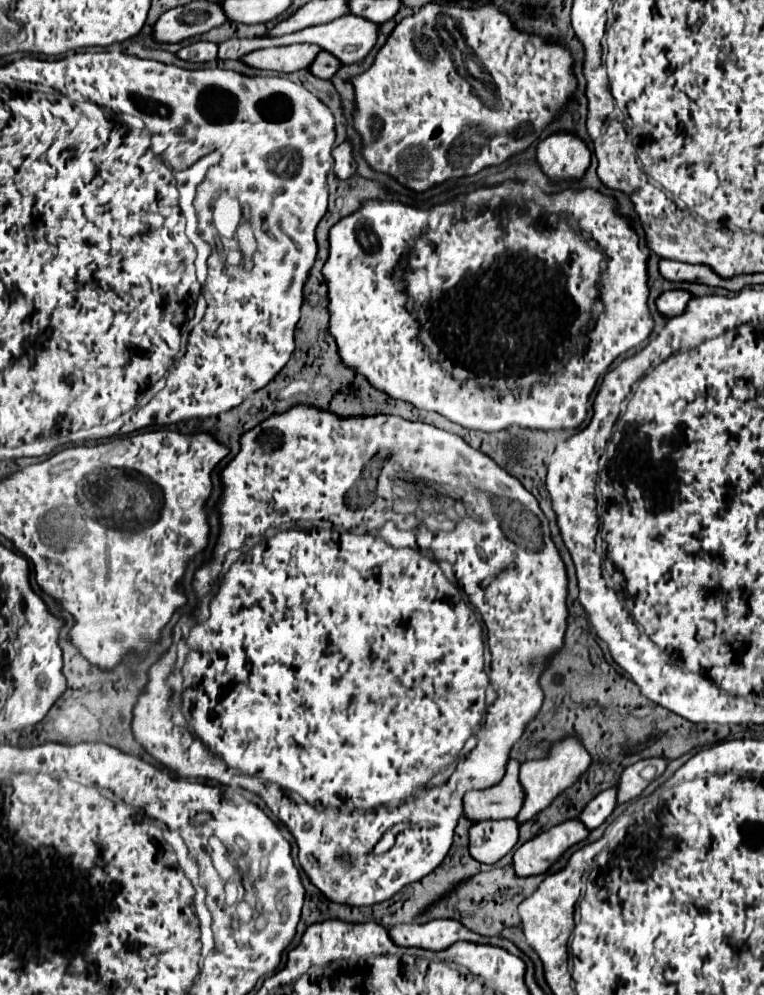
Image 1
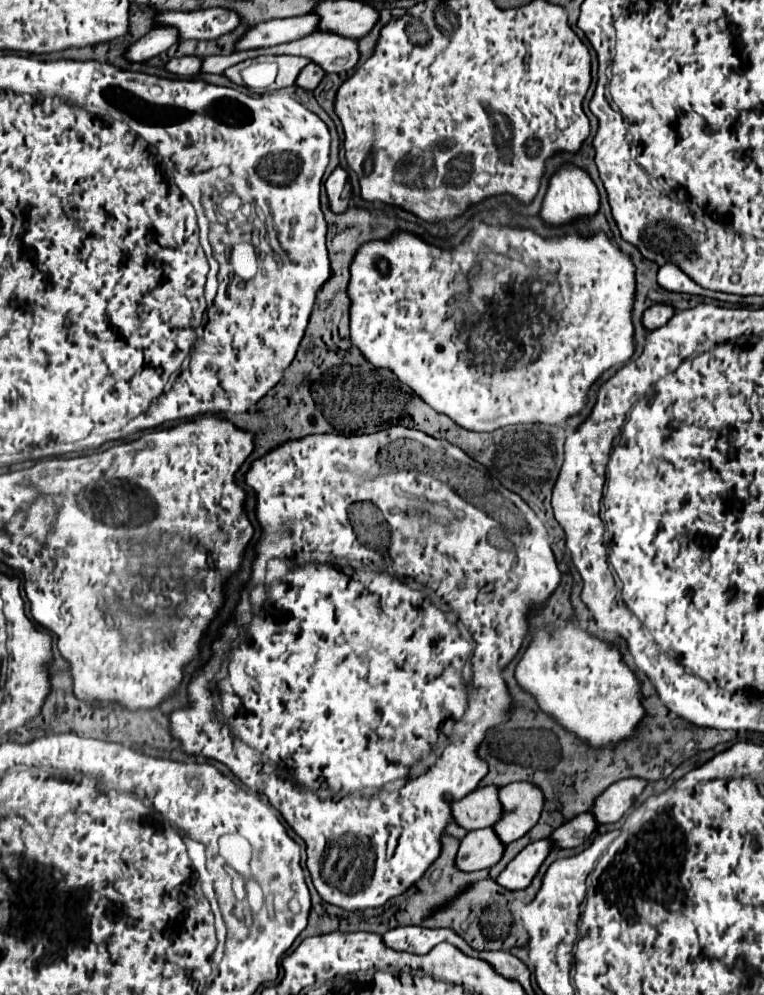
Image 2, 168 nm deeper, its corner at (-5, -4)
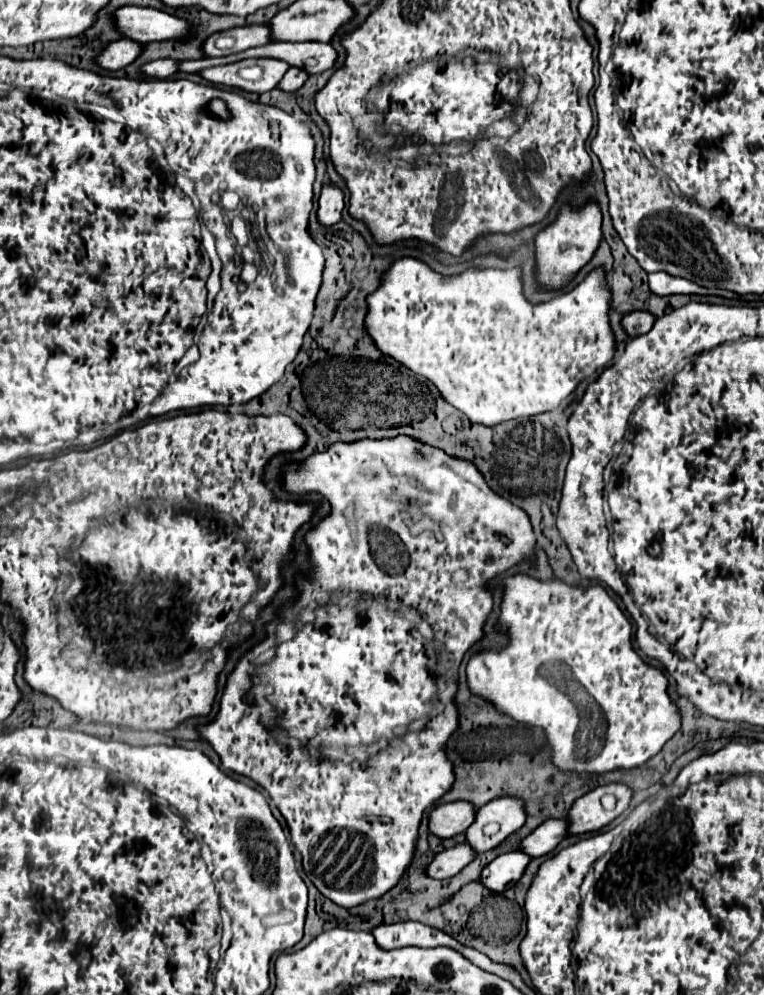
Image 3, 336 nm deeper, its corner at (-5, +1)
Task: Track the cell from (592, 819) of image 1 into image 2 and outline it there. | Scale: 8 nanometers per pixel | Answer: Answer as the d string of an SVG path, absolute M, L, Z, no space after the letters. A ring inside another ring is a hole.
M585 812L565 822L565 826L559 826L549 836L549 840L553 848L575 848L575 846L581 846L593 834L595 828L597 828L597 822L593 820L593 814Z

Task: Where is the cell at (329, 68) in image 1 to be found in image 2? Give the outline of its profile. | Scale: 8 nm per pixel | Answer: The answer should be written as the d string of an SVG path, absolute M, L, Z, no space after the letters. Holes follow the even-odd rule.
M311 62L311 64L307 64L307 66L299 72L295 84L297 84L299 88L303 88L303 90L315 90L323 76L325 76L325 72L323 72L317 64Z

